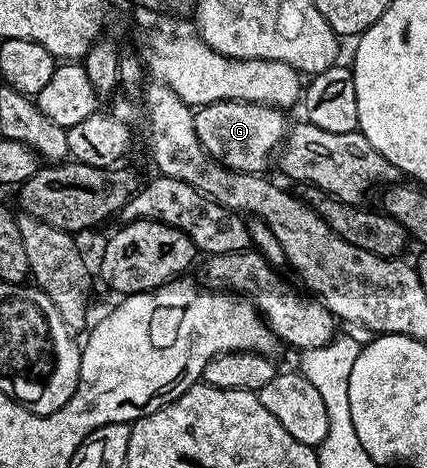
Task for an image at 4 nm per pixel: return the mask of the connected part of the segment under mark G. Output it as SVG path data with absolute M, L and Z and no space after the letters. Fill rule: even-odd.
M212 102L209 106L198 106L193 110L195 136L199 144L219 164L228 170L238 170L248 174L265 174L268 171L269 161L274 161L275 155L281 149L285 135L289 133L290 119L285 119L286 111L275 106L264 106L254 102Z

